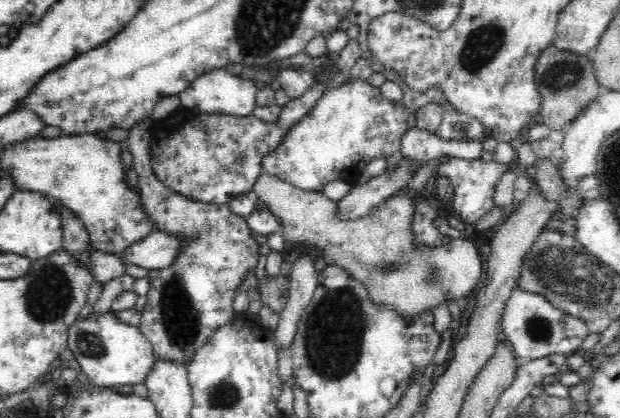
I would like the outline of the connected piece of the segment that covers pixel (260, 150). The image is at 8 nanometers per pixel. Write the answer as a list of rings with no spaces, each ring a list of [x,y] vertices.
[[[329,54],[327,60],[321,66],[331,66],[331,70],[319,68],[319,74],[316,73],[315,75],[315,83],[307,88],[307,92],[299,98],[292,99],[282,108],[278,124],[259,120],[252,114],[244,117],[229,116],[227,114],[193,112],[190,109],[179,110],[177,114],[173,114],[163,121],[154,121],[150,128],[150,149],[152,170],[155,171],[156,177],[169,191],[192,201],[223,205],[227,204],[231,198],[243,195],[243,192],[251,195],[255,178],[262,172],[263,158],[281,142],[283,134],[293,124],[297,124],[305,114],[311,112],[324,92],[332,88],[333,82],[328,80],[328,74],[330,77],[332,73],[340,74],[336,64],[336,55]]]

